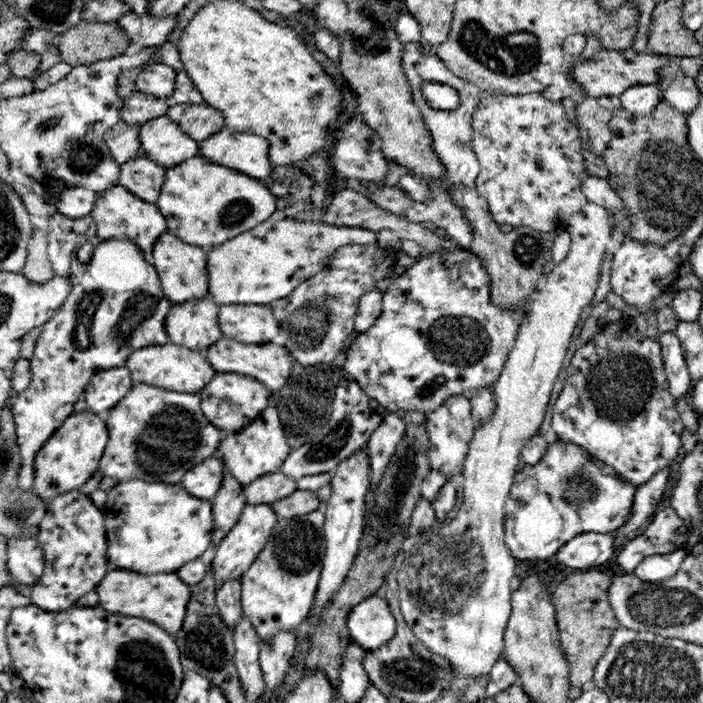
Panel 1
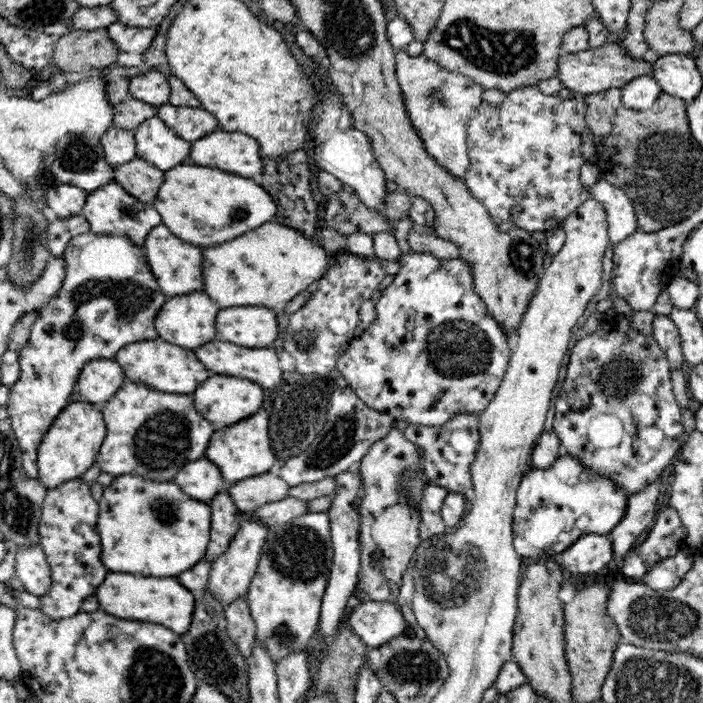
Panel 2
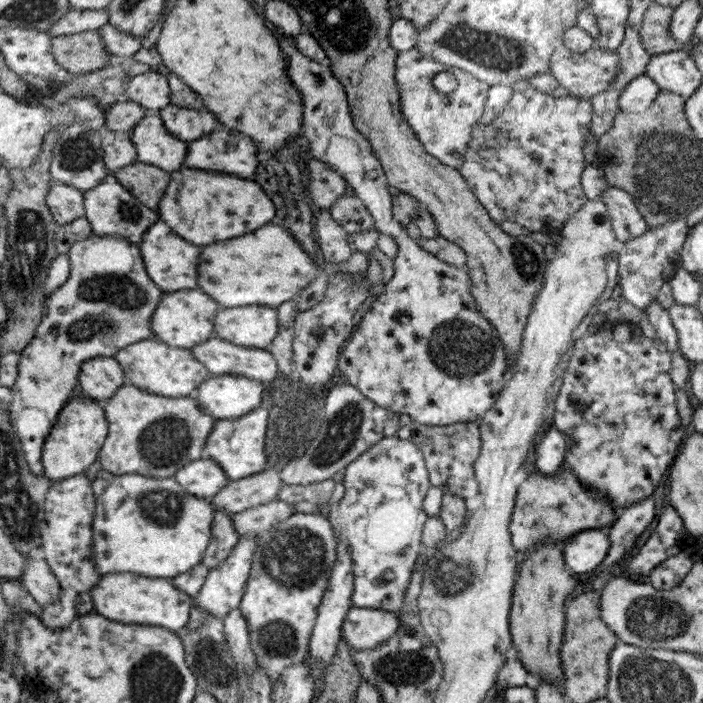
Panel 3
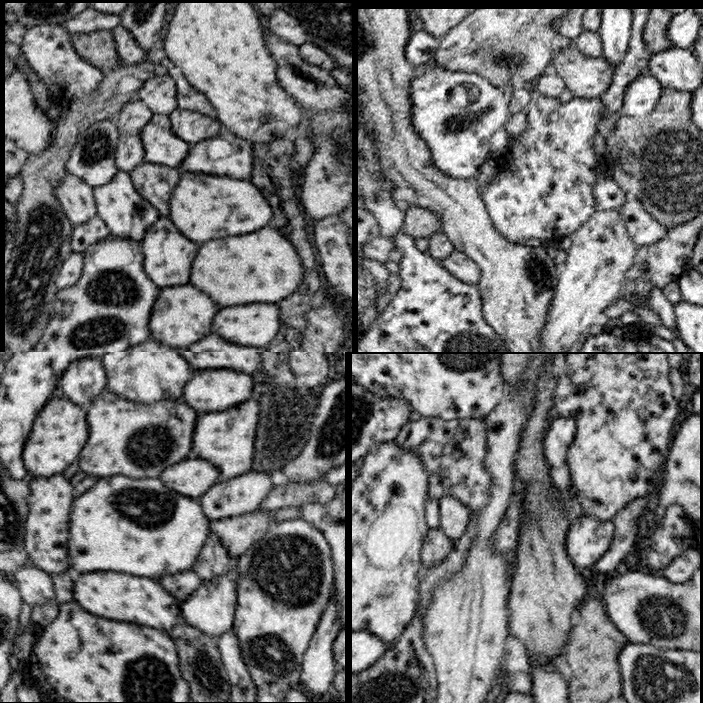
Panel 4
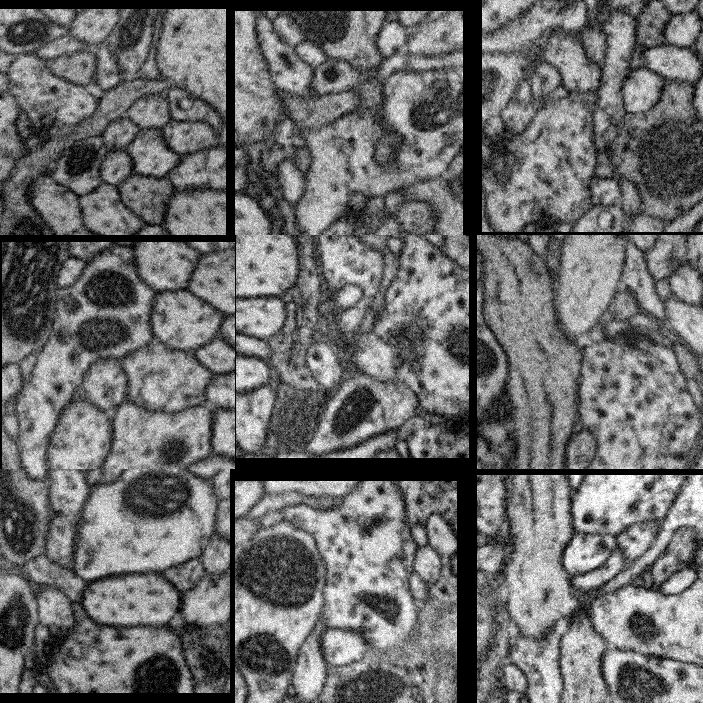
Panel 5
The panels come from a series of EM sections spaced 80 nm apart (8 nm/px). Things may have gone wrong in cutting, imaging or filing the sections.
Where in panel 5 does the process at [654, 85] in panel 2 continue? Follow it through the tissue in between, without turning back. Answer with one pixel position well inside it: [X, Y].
[642, 90]

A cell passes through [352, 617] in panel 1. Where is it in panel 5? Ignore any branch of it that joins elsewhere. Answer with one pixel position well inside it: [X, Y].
[341, 648]

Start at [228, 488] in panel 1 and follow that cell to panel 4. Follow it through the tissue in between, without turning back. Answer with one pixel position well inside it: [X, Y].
[215, 558]

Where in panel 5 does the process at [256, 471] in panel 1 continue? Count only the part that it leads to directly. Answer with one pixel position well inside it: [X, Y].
[243, 418]

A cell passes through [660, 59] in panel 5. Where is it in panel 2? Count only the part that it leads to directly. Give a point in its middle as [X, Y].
[679, 75]

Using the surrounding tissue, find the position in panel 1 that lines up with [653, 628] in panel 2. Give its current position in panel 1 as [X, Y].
[649, 612]

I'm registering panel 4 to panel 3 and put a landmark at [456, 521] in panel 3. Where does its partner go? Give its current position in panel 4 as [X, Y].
[456, 525]

